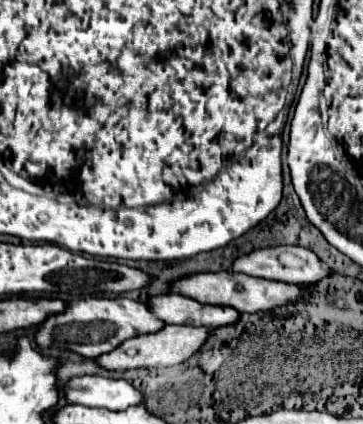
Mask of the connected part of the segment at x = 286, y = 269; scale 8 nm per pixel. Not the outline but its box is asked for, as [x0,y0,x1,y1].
[231,245,331,283]

